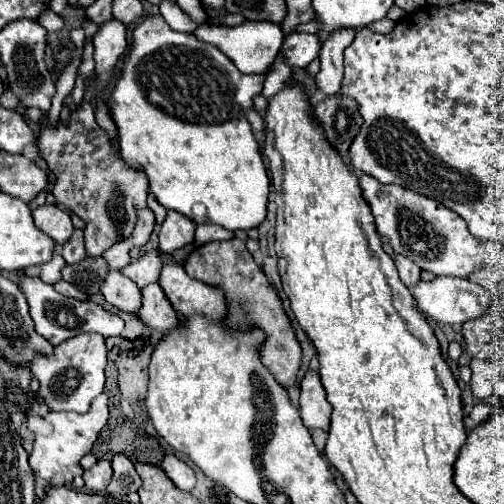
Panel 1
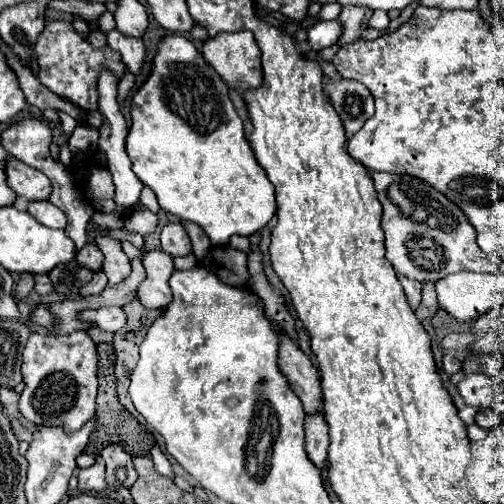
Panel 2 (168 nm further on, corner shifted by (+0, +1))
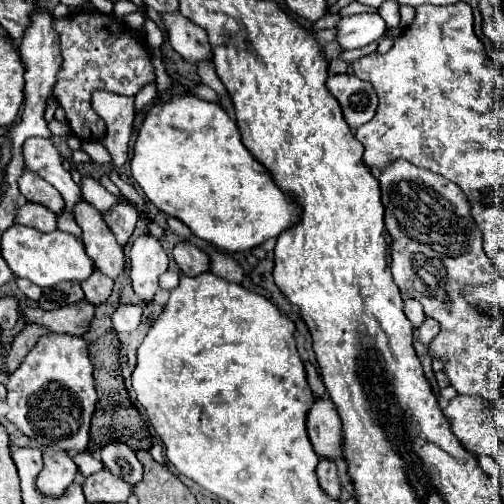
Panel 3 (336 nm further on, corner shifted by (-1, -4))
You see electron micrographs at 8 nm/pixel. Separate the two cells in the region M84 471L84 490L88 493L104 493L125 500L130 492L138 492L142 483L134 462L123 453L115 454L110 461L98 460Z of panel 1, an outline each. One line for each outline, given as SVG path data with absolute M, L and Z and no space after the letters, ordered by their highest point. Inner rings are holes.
M117 453L110 459L110 463L113 475L106 494L125 500L130 492L138 492L142 481L135 471L134 462L131 462L125 454Z
M98 460L92 468L84 471L82 475L83 480L85 480L84 490L88 493L106 494L107 486L113 475L110 461Z

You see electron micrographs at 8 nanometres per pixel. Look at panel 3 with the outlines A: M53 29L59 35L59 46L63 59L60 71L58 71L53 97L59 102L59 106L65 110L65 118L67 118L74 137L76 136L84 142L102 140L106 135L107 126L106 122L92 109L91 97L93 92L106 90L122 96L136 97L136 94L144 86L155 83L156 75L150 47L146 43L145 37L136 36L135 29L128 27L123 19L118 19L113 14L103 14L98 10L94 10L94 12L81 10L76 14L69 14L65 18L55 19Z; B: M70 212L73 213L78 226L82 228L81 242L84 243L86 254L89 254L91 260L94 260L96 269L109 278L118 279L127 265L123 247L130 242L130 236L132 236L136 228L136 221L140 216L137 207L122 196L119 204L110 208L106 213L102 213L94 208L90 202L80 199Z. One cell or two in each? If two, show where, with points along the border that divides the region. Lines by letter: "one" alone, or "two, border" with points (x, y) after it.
A: one
B: two, border (103, 213), (102, 217), (105, 224), (122, 247)

